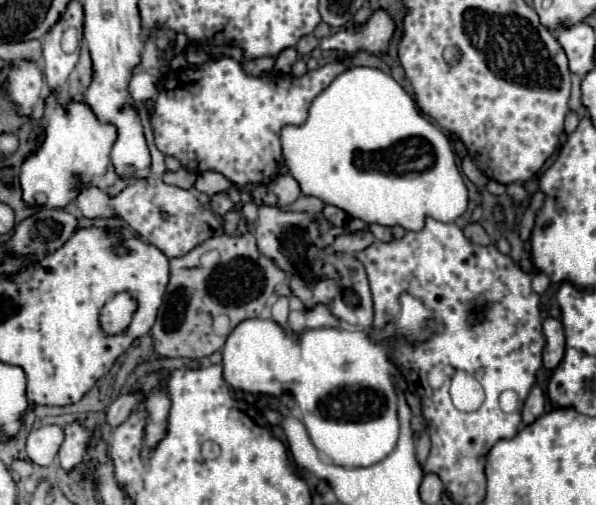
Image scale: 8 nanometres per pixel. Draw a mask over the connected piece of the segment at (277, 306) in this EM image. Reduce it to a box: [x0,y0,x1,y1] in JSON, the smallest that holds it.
[272,296,290,328]

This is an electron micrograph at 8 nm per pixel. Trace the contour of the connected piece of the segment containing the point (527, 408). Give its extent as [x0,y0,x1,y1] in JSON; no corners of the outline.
[522,386,544,426]

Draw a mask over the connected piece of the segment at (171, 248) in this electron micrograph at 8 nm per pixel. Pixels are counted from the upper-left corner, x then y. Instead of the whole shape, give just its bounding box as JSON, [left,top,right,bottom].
[76,176,220,258]

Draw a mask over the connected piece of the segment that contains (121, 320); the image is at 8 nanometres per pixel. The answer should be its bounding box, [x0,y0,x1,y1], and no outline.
[100,292,136,336]

